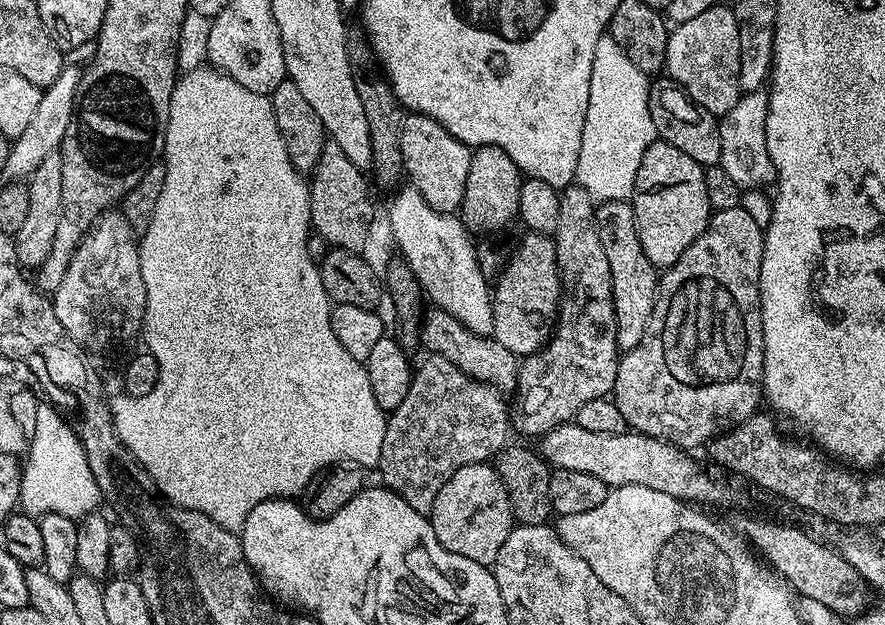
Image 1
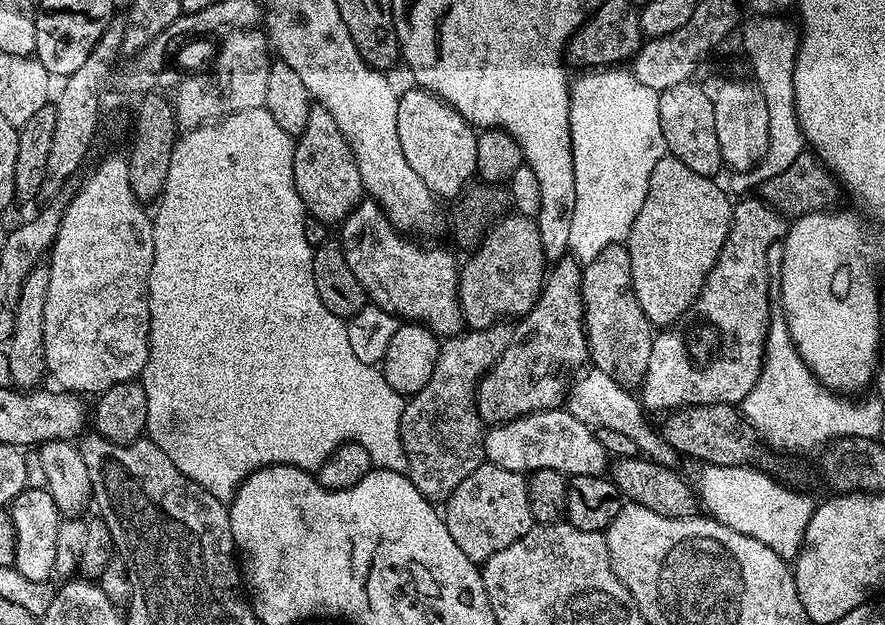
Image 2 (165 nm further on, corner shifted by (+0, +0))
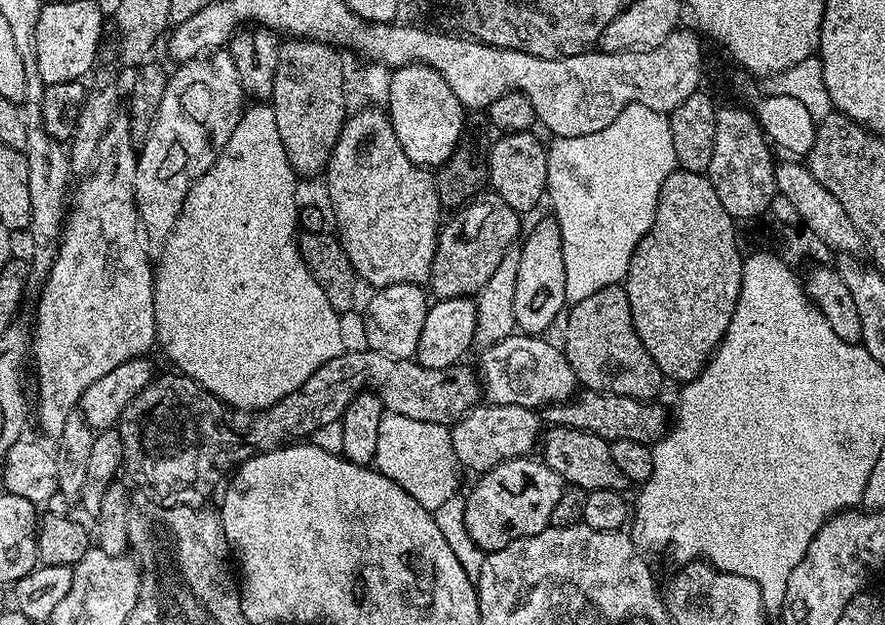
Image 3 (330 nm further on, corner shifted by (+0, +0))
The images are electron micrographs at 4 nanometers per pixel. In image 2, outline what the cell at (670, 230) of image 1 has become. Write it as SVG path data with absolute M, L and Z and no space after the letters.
M671 154L661 155L654 166L654 174L650 174L646 202L642 202L638 218L634 218L626 247L630 254L630 278L638 306L642 306L642 314L646 314L657 329L675 325L687 313L700 296L710 270L718 262L718 254L722 254L726 234L732 225L733 201L728 200L727 194L716 183L711 176L694 174L686 162L678 162L678 158Z

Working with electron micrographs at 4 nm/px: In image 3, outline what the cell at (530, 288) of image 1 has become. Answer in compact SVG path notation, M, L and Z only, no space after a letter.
M495 199L483 200L459 209L453 215L456 217L441 227L436 238L430 281L430 292L432 288L431 295L436 300L449 300L455 296L475 297L480 288L486 286L490 274L494 274L494 266L498 266L508 249L521 239L521 213Z

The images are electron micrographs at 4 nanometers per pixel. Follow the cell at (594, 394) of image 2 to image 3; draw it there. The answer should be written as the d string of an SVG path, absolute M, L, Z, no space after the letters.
M513 334L479 353L478 379L488 404L513 404L540 410L549 404L565 403L577 395L578 381L570 362L557 345L555 348L544 339L548 338Z

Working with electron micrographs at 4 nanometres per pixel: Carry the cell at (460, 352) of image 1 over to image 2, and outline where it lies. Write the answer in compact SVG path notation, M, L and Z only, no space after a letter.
M371 198L361 200L339 225L338 243L362 282L367 299L391 309L401 321L421 324L434 335L447 338L465 331L460 309L460 268L458 260L444 248L423 248L388 221L388 216Z

